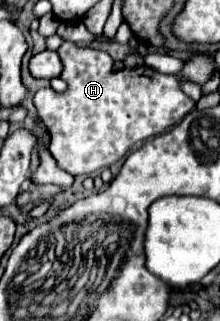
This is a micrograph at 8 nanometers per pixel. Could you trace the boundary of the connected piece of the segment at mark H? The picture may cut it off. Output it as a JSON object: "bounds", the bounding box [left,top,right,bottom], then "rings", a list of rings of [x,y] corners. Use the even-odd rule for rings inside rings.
{"bounds":[34,43,196,177],"rings":[[[62,43],[62,47],[58,49],[58,55],[64,63],[60,77],[68,83],[68,89],[64,93],[56,93],[54,89],[40,89],[34,95],[34,105],[38,109],[42,123],[46,125],[46,129],[50,133],[48,149],[50,149],[52,157],[58,161],[58,165],[64,171],[72,173],[74,177],[114,165],[118,159],[122,159],[126,155],[126,151],[134,143],[160,135],[170,125],[174,127],[196,105],[194,99],[190,99],[180,89],[180,83],[176,81],[176,77],[158,73],[148,65],[136,65],[132,69],[124,67],[120,71],[112,71],[114,61],[106,51],[92,49],[92,47],[80,47],[76,43]],[[130,117],[134,117],[134,123],[106,123],[106,121],[132,121]]]}

